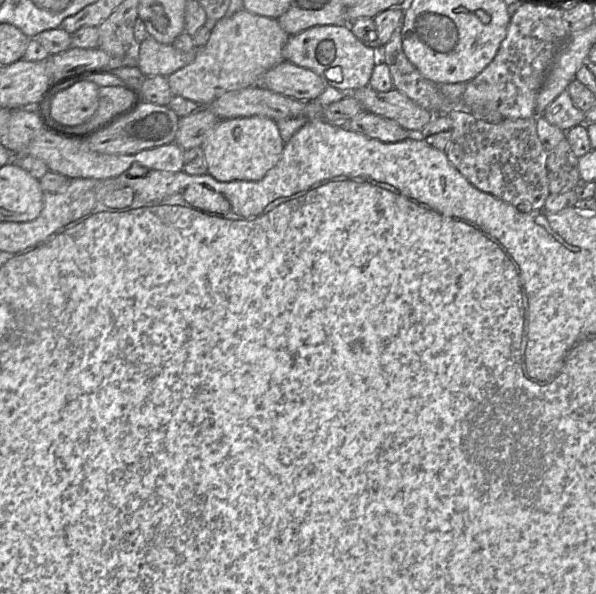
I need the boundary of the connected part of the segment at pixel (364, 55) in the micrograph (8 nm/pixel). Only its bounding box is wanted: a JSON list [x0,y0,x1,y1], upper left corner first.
[282,24,379,94]

